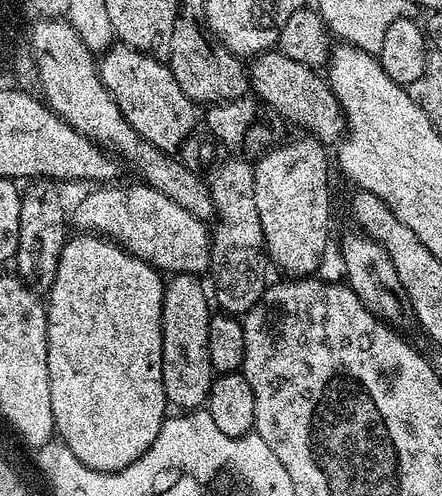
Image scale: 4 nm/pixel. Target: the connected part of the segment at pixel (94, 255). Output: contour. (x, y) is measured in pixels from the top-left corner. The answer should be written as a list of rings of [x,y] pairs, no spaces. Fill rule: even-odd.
[[[88,232],[76,236],[78,238],[70,237],[66,241],[59,256],[55,280],[47,290],[53,425],[60,441],[71,448],[87,469],[114,474],[149,451],[167,417],[165,381],[161,371],[161,302],[165,298],[166,283],[154,267],[127,253],[116,242]]]

